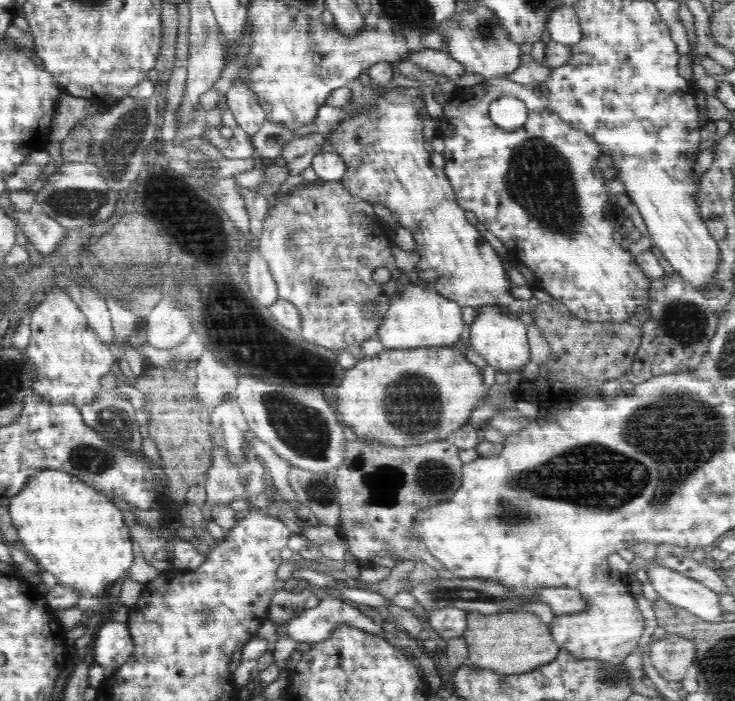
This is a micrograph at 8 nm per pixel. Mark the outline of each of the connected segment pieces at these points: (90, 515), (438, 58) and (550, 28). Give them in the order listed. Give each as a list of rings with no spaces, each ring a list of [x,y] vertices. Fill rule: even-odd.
[[[46,468],[30,476],[26,486],[10,499],[9,512],[18,539],[40,569],[50,572],[58,585],[76,591],[80,597],[89,594],[106,598],[109,587],[125,578],[138,551],[130,536],[130,528],[124,522],[123,512],[114,506],[111,498],[67,472]]]
[[[442,49],[410,52],[406,60],[420,69],[434,74],[441,74],[450,79],[456,79],[466,73],[464,65],[452,59],[452,57]]]
[[[560,5],[550,12],[546,30],[550,33],[551,41],[566,46],[574,46],[582,40],[582,28],[573,5]]]

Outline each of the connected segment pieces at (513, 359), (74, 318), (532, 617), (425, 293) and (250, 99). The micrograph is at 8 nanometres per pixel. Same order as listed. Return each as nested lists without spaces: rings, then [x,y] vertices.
[[[500,307],[478,308],[478,314],[470,325],[468,344],[472,346],[487,364],[494,367],[496,372],[519,371],[531,360],[531,352],[527,341],[527,326],[518,317],[511,316]]]
[[[49,280],[42,293],[44,300],[31,314],[31,337],[28,347],[23,350],[26,360],[34,366],[37,374],[32,384],[32,392],[36,392],[36,395],[40,395],[50,404],[70,402],[77,407],[84,406],[101,392],[100,378],[110,372],[110,366],[115,362],[114,356],[108,345],[89,327],[86,315],[80,311],[65,289]]]
[[[521,610],[502,611],[491,615],[466,611],[464,638],[470,654],[466,663],[470,667],[489,668],[500,676],[530,672],[542,664],[548,664],[557,658],[561,650],[548,630],[549,625],[535,613]]]
[[[411,283],[393,297],[376,331],[386,349],[459,346],[465,322],[456,302],[443,298],[429,285]]]
[[[241,83],[234,85],[224,97],[225,105],[233,112],[236,122],[248,136],[253,137],[265,121],[265,112],[258,105],[256,93]]]

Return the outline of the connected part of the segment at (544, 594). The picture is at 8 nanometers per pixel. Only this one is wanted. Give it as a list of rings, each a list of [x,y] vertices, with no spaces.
[[[542,588],[536,592],[536,595],[538,595],[538,601],[550,606],[554,616],[581,613],[587,607],[587,602],[582,599],[582,595],[574,588]]]

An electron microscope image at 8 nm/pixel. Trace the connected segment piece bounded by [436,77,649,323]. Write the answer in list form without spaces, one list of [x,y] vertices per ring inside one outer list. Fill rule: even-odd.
[[[490,77],[489,79],[485,78],[481,84],[476,84],[476,86],[468,86],[468,88],[457,90],[456,94],[450,98],[449,104],[443,108],[442,116],[436,120],[436,136],[442,139],[445,144],[442,156],[447,161],[447,164],[445,165],[444,172],[455,192],[456,202],[465,211],[470,210],[470,212],[474,212],[477,222],[484,224],[487,230],[497,236],[509,252],[514,250],[514,258],[534,272],[536,285],[549,292],[553,296],[553,299],[562,302],[566,306],[566,309],[576,318],[592,322],[625,322],[627,318],[634,316],[637,309],[644,308],[648,304],[649,278],[640,270],[638,263],[630,255],[626,246],[622,244],[616,245],[614,239],[612,239],[612,226],[618,208],[612,206],[610,202],[611,195],[607,192],[607,180],[602,178],[603,172],[597,165],[598,159],[602,156],[599,144],[594,142],[589,134],[576,130],[572,126],[572,123],[564,122],[553,112],[550,109],[550,101],[548,101],[548,98],[544,94],[540,93],[540,90],[534,87],[520,86],[520,84],[514,90],[514,94],[526,104],[528,109],[526,122],[520,128],[515,128],[514,130],[507,131],[500,128],[491,119],[489,109],[492,102],[504,96],[502,84],[504,84],[504,80],[500,80],[500,77]],[[524,142],[528,142],[528,148],[520,148]]]

